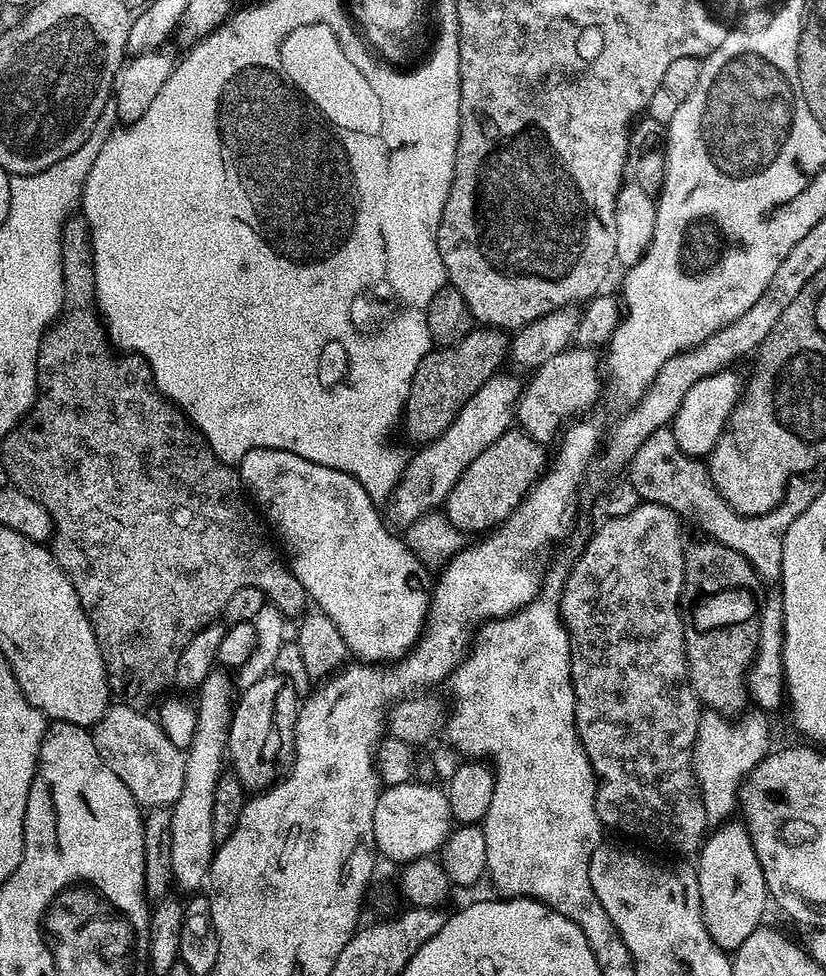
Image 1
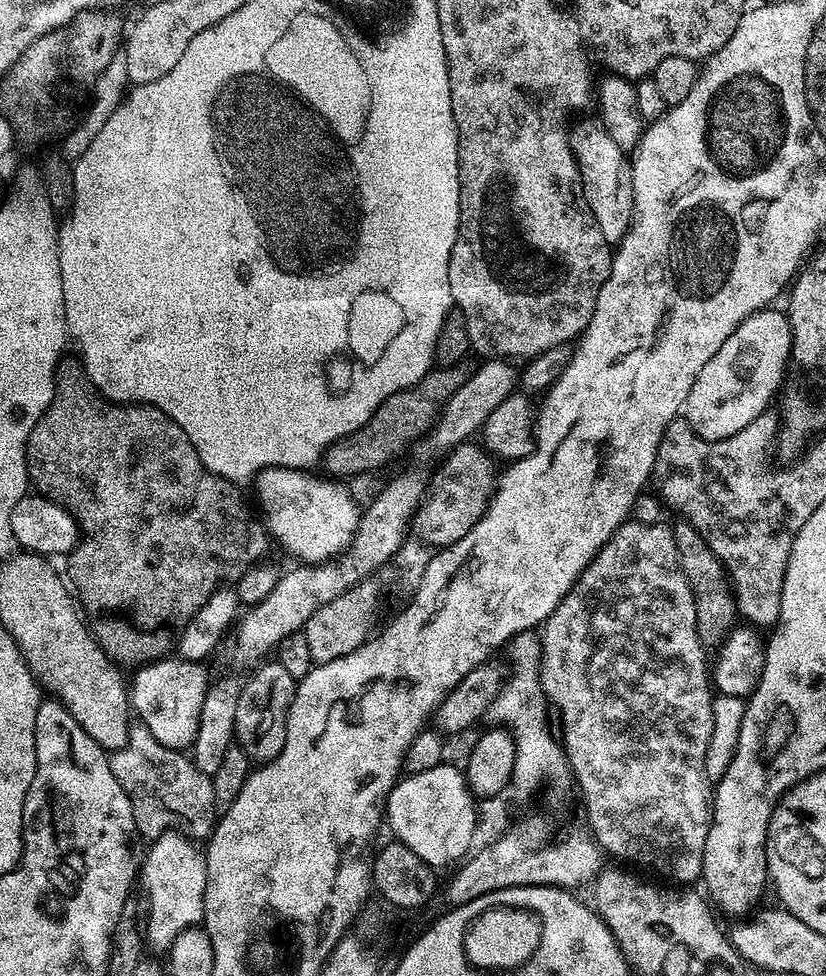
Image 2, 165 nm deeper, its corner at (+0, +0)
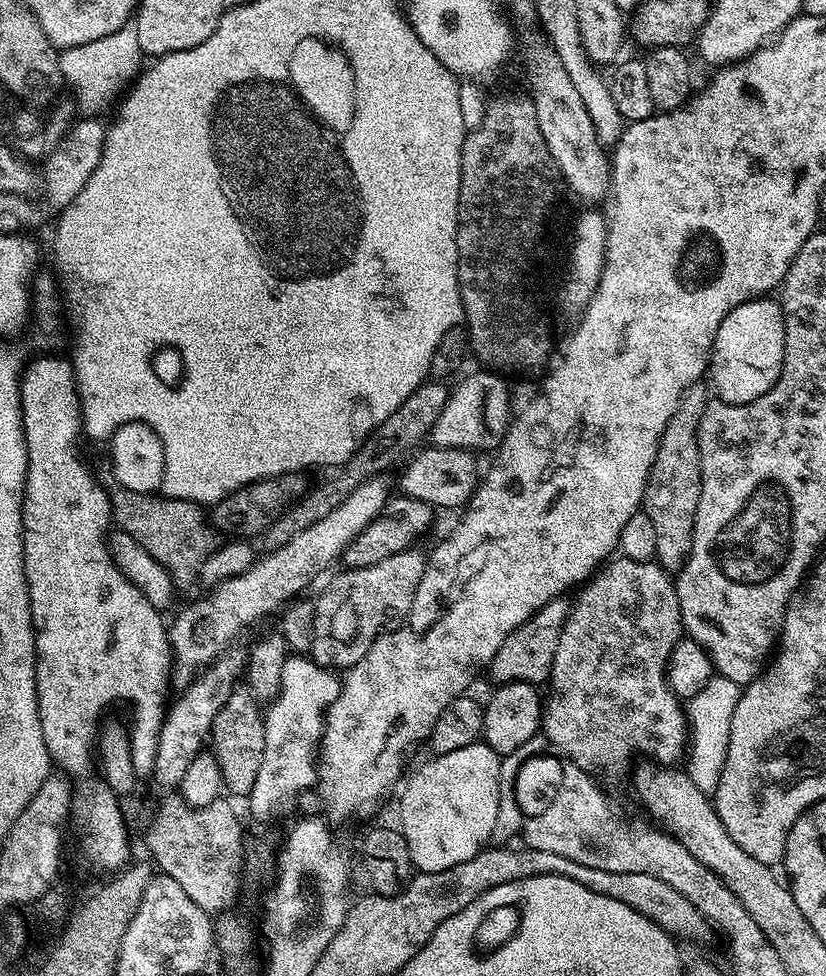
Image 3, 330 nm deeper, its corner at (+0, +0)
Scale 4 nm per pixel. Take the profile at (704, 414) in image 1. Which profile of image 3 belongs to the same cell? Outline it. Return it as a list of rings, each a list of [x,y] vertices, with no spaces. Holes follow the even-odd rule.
[[[772,298],[747,300],[738,305],[718,326],[718,334],[714,338],[712,359],[710,361],[710,377],[716,387],[715,395],[727,404],[749,404],[762,394],[766,394],[778,382],[780,371],[784,365],[784,311]]]

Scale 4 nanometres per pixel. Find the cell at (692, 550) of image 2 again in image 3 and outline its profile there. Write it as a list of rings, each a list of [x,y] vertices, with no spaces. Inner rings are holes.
[[[696,390],[689,391],[680,401],[680,409],[670,418],[660,439],[654,462],[650,466],[648,481],[644,487],[642,510],[654,526],[654,560],[665,572],[675,574],[687,560],[692,549],[694,518],[698,510],[700,477],[700,451],[696,441],[696,427],[705,401]]]

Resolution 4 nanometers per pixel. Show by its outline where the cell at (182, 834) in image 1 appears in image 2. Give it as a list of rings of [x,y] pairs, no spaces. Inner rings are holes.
[[[167,832],[151,841],[148,853],[143,853],[138,880],[144,883],[148,895],[148,921],[142,924],[142,936],[149,949],[167,953],[172,943],[187,928],[197,927],[204,919],[206,862],[204,852],[179,832]]]

